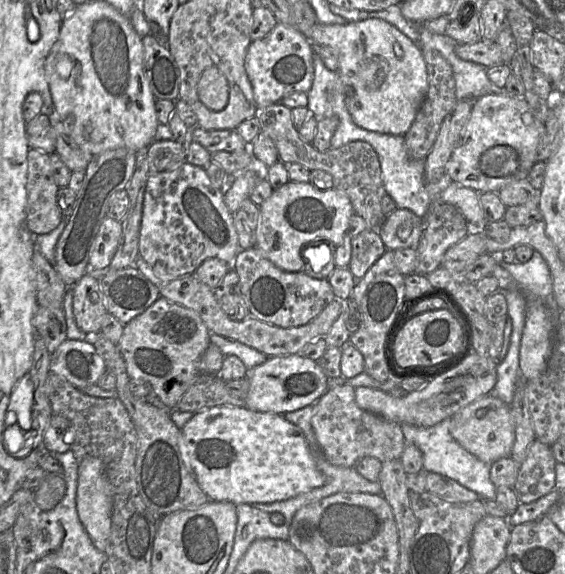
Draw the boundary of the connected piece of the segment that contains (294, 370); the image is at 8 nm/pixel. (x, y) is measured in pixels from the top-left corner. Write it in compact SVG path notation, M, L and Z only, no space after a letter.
M299 355L272 356L251 370L247 370L249 391L245 407L260 413L284 415L314 404L328 390L328 378L317 362Z

